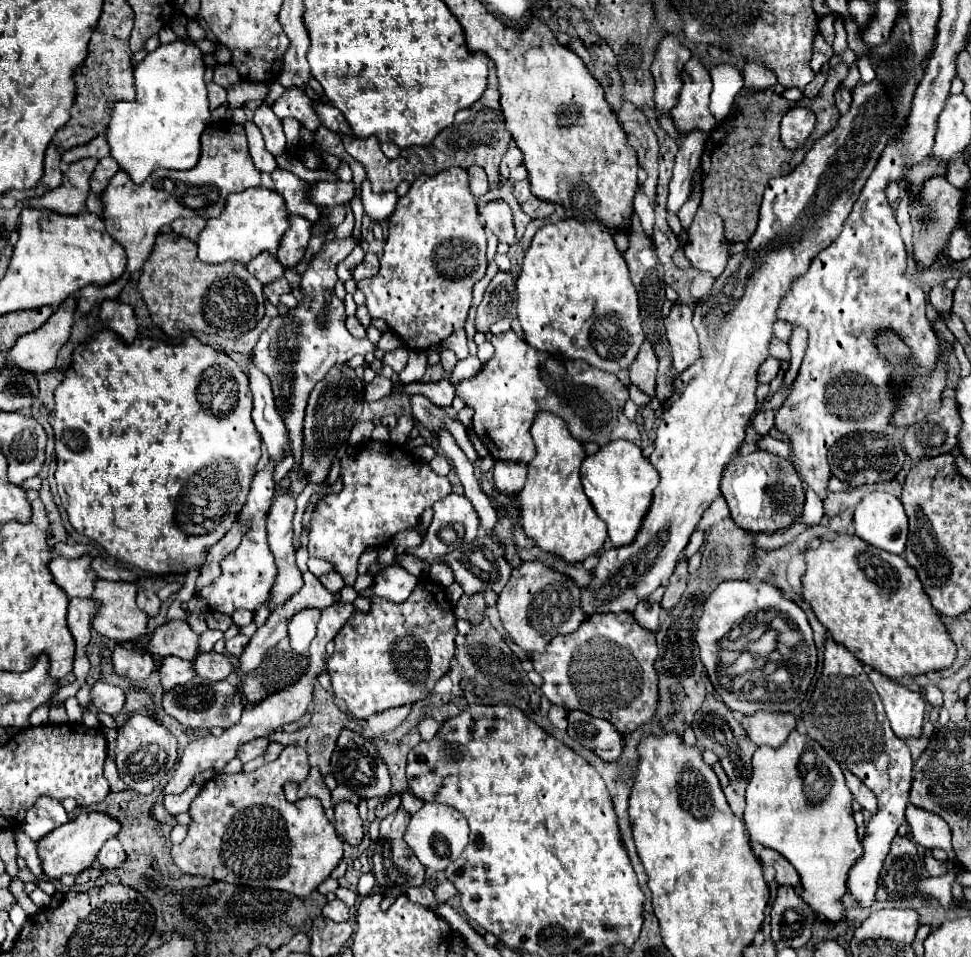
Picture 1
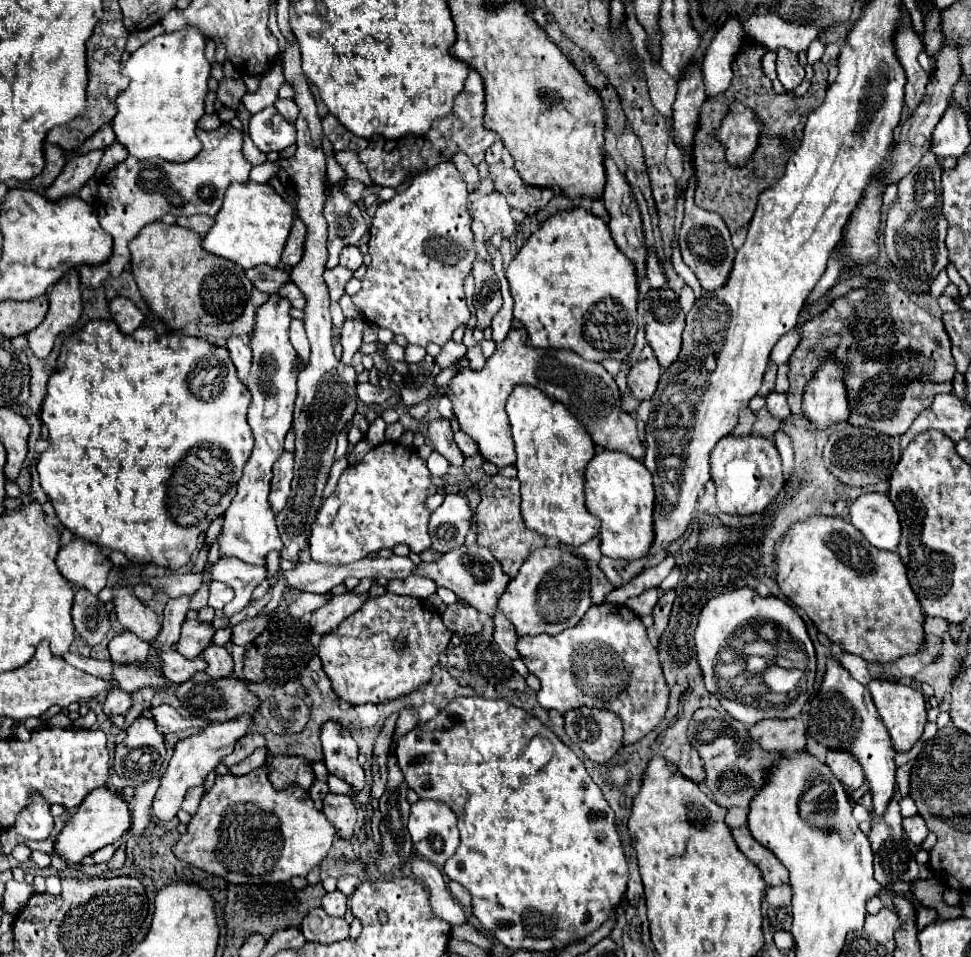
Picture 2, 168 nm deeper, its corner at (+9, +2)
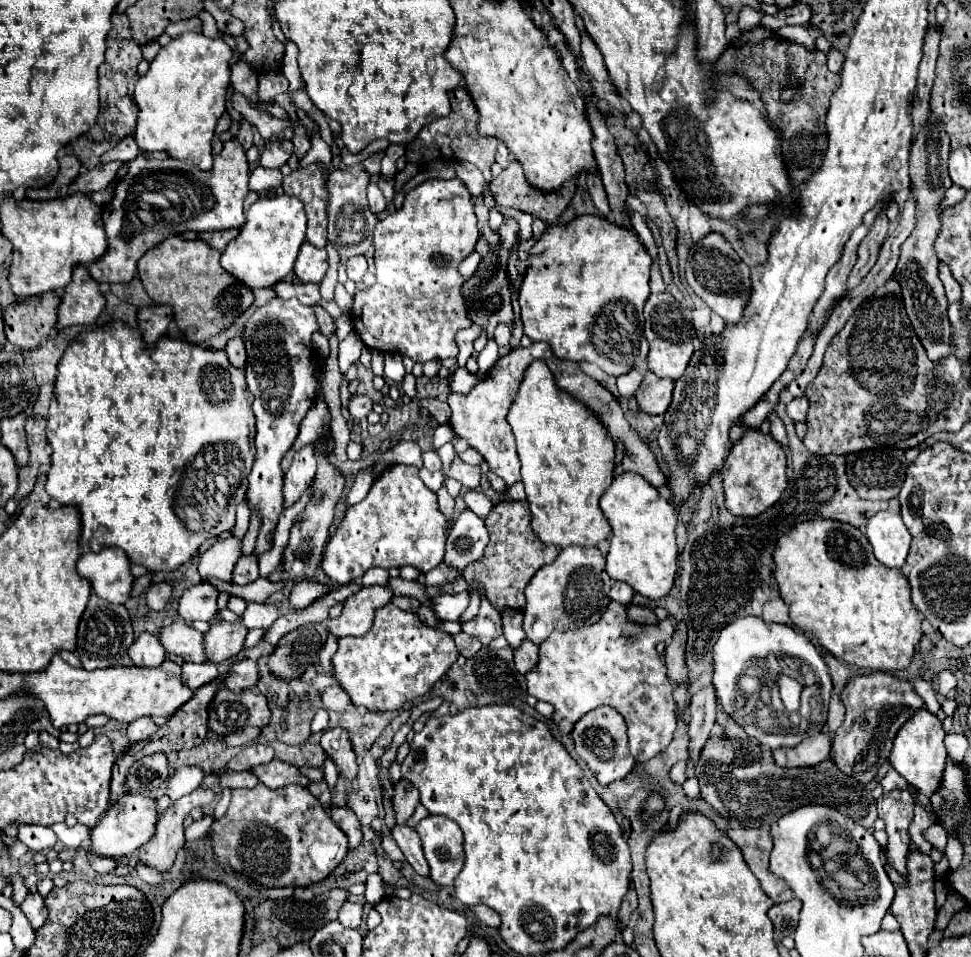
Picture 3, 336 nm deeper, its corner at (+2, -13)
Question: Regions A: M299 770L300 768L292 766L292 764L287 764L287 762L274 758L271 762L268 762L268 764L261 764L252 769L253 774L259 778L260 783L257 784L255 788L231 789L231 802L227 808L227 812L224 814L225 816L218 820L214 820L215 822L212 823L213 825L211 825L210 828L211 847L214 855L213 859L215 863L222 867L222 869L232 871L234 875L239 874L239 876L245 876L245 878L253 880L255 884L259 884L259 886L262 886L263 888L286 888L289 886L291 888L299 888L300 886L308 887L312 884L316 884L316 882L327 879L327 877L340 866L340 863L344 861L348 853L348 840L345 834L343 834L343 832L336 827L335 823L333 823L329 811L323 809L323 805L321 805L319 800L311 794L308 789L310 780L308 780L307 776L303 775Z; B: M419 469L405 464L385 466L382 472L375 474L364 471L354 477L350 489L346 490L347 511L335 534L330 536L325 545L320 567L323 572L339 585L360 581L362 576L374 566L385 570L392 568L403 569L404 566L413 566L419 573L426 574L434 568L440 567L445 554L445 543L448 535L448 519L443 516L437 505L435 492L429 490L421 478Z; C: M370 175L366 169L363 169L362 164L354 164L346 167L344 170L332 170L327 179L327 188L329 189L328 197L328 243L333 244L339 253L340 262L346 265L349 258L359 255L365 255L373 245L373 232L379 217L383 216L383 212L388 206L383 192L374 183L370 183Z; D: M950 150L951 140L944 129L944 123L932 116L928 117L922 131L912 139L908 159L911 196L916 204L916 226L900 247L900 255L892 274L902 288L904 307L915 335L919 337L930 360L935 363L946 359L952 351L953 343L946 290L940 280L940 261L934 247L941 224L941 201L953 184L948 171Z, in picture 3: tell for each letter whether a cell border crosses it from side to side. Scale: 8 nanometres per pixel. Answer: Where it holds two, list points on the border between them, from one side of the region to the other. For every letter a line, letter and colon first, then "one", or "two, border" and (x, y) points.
A: two, border (260, 783), (270, 789), (276, 789), (290, 783), (303, 785), (307, 788)
B: two, border (374, 476), (368, 491), (357, 502), (349, 506)
C: two, border (369, 182), (365, 191), (366, 202), (368, 207), (379, 216)
D: one

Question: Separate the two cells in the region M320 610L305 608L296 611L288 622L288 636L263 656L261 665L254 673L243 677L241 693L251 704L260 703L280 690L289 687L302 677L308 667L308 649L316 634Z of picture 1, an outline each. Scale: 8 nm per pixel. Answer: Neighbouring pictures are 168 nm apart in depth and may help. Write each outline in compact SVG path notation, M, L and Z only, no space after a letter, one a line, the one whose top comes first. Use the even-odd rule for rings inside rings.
M305 608L296 611L288 622L288 638L291 648L299 655L308 654L310 643L316 634L320 610Z
M288 637L283 638L277 646L272 647L263 656L261 665L254 673L243 677L241 693L251 704L260 703L280 690L289 687L289 684L295 683L302 677L308 667L308 654L299 655L293 651Z

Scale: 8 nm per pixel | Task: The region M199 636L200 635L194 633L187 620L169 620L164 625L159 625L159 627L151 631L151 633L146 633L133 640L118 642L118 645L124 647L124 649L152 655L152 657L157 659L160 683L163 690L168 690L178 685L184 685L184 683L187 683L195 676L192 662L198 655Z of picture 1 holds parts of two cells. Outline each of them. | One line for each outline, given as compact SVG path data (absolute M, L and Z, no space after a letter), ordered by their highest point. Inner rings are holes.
M169 620L151 633L118 642L118 645L124 649L152 655L157 660L174 656L193 662L198 655L199 636L194 633L187 620Z
M165 656L158 659L157 670L163 690L184 685L195 676L192 662L174 656Z

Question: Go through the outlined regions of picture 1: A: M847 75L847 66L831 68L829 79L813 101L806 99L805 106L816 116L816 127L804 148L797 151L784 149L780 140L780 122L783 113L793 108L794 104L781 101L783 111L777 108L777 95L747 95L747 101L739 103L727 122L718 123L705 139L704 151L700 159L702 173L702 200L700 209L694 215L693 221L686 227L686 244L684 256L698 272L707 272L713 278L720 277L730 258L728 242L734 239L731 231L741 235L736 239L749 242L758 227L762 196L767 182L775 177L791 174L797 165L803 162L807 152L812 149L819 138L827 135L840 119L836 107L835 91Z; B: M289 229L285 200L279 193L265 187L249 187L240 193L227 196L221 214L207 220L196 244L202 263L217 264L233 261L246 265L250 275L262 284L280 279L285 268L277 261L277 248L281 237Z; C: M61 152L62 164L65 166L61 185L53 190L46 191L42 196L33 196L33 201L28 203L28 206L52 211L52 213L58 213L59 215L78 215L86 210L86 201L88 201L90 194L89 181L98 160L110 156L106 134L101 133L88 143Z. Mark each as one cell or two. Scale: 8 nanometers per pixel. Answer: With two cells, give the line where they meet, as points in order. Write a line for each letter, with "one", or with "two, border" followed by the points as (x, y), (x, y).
A: two, border (700, 208), (712, 211), (720, 218), (723, 235), (727, 240)
B: two, border (275, 256), (268, 251), (262, 251), (245, 264)
C: two, border (97, 160), (94, 157), (84, 157), (64, 165)

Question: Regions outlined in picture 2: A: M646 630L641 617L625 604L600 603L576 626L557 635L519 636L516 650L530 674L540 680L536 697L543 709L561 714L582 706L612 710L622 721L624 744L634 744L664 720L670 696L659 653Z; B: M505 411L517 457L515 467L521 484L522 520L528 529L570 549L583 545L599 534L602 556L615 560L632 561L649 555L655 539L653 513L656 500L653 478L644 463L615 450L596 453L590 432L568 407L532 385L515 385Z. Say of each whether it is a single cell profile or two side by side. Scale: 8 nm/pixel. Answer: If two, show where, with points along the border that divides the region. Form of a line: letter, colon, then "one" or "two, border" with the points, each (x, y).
A: one
B: two, border (596, 453), (585, 466), (584, 501), (585, 506), (600, 521), (599, 533)

